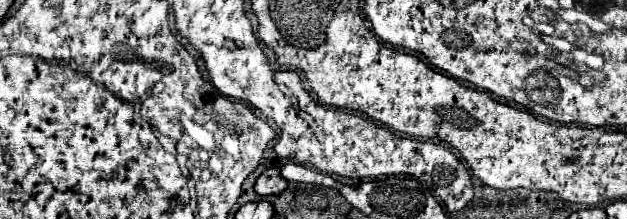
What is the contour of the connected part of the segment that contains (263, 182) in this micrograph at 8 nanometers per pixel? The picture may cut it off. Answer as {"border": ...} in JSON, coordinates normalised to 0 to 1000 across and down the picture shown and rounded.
{"border":[[[431,763],[431,772],[424,772],[424,781],[411,808],[411,826],[408,826],[408,845],[405,845],[405,872],[408,872],[411,890],[424,900],[424,890],[443,890],[443,881],[450,881],[456,854],[459,854],[459,826],[450,817],[447,772],[443,772],[443,763]]]}

